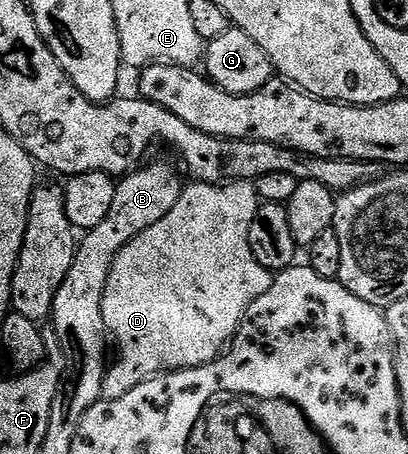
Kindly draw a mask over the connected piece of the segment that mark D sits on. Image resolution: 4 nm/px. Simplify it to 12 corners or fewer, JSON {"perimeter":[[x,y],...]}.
{"perimeter":[[252,180],[189,182],[119,250],[102,397],[218,359],[274,273]]}

